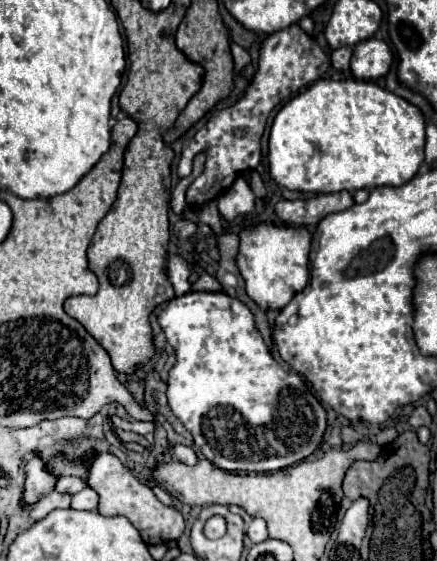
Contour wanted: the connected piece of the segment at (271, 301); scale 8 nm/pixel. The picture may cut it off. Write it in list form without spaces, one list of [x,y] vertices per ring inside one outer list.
[[[259,222],[259,224],[255,224],[253,228],[241,230],[241,234],[239,234],[237,268],[239,268],[239,272],[241,272],[243,280],[245,280],[245,290],[247,290],[249,298],[253,298],[255,304],[257,304],[261,310],[281,310],[281,308],[283,308],[299,290],[303,290],[303,288],[307,286],[307,282],[309,282],[309,264],[307,264],[307,262],[309,262],[309,244],[311,244],[311,234],[309,234],[307,228],[291,228],[291,226],[275,226],[275,224],[271,224],[271,222]]]

